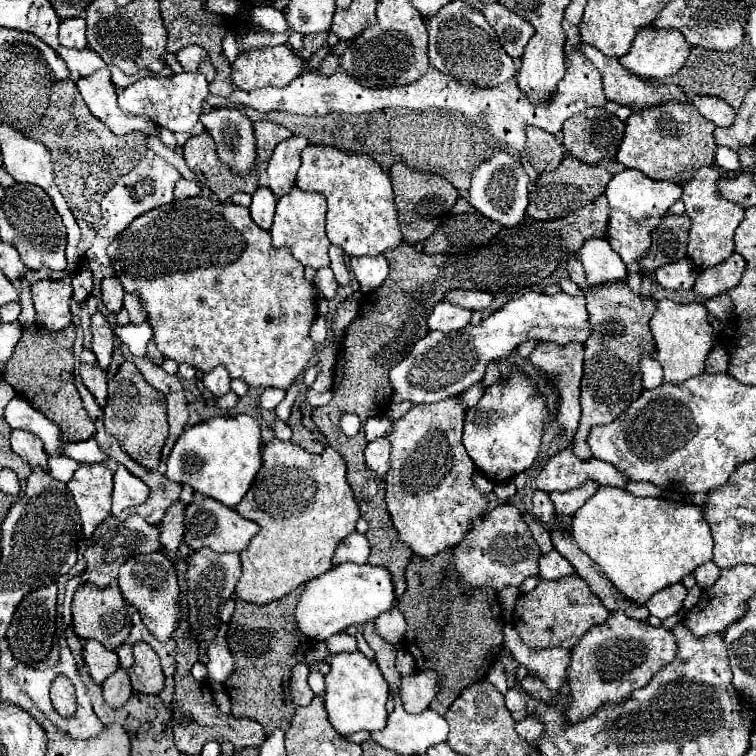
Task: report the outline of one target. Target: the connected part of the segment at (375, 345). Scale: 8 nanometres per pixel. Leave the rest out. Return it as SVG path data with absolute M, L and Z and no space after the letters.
M600 194L592 204L584 206L580 212L570 214L558 220L532 220L524 218L514 228L502 228L498 236L484 248L474 254L460 256L430 256L426 252L416 252L414 246L402 244L396 250L388 250L386 260L390 262L390 274L384 284L368 294L364 294L360 302L358 316L350 322L346 330L346 338L342 348L338 350L336 366L334 366L334 384L332 384L332 400L326 406L314 410L312 420L328 438L328 444L344 458L348 468L348 484L356 496L360 506L360 516L368 522L366 538L370 540L370 564L384 566L394 582L394 594L400 600L406 590L406 566L412 558L412 550L408 550L396 534L392 520L388 518L388 510L384 506L384 480L376 478L368 466L364 466L364 430L356 436L348 438L340 430L340 418L348 412L358 414L362 422L370 416L386 414L392 398L392 386L388 372L398 362L402 362L412 350L412 346L428 334L426 316L432 306L444 298L448 290L468 288L468 290L484 290L490 294L504 296L522 296L540 280L548 278L570 254L578 256L582 244L588 238L606 238L608 230L610 206L604 194Z

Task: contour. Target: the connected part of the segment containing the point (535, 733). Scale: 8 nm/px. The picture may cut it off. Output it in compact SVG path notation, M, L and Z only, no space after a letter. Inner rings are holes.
M528 716L528 718L524 718L524 720L520 720L520 722L516 724L516 732L520 732L520 736L526 738L532 746L534 746L534 742L536 742L536 738L540 736L542 730L544 730L544 728L540 726L540 720L538 720L536 716Z

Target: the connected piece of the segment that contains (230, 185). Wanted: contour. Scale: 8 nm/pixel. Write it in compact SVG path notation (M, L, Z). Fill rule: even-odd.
M208 132L192 136L184 144L184 160L188 168L196 174L196 178L208 186L218 200L230 200L234 192L252 194L258 188L258 166L254 166L252 174L240 176L232 172L218 156L216 144Z

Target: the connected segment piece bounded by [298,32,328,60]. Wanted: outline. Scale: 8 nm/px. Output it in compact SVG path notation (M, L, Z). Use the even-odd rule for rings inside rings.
M328 32L304 36L304 46L302 46L302 50L298 52L298 56L300 56L302 60L308 60L320 46L326 46L326 42L328 42Z

